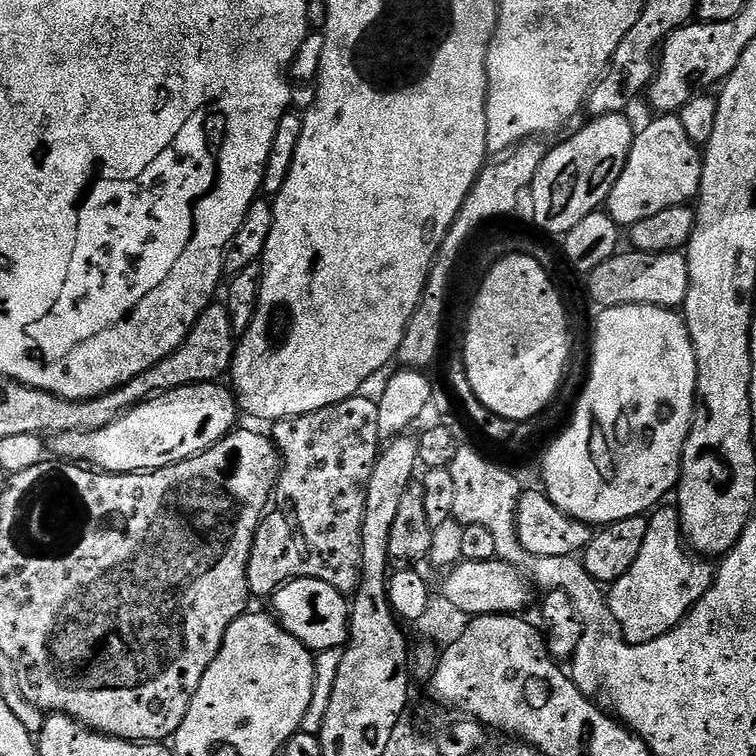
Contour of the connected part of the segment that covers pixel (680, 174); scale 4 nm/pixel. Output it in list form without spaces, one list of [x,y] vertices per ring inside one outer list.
[[[657,115],[646,130],[635,134],[626,166],[607,198],[606,211],[615,224],[631,226],[679,204],[691,205],[700,195],[703,169],[701,149],[686,134],[679,115]]]

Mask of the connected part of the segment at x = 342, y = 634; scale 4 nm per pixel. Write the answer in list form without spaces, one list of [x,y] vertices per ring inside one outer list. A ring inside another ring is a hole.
[[[298,578],[281,584],[272,593],[270,603],[281,626],[313,653],[343,649],[350,639],[350,604],[345,593],[318,578]]]

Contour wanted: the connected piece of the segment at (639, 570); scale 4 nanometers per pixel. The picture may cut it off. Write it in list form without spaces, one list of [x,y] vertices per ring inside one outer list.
[[[675,507],[660,508],[653,516],[647,517],[646,538],[642,538],[642,548],[638,550],[638,558],[634,558],[634,566],[622,574],[606,592],[610,614],[618,620],[622,634],[628,644],[645,644],[654,642],[654,638],[662,638],[674,626],[683,622],[693,606],[707,594],[712,585],[714,568],[707,559],[693,554],[686,547],[686,541],[680,530],[680,513]]]

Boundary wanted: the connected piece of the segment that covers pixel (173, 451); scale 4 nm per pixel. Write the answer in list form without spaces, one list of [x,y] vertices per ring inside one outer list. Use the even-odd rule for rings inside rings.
[[[223,383],[191,384],[162,392],[124,412],[114,422],[102,426],[93,432],[58,432],[51,437],[50,448],[57,457],[69,462],[83,462],[101,472],[153,472],[156,468],[165,468],[205,452],[218,441],[223,440],[229,432],[237,427],[238,401],[231,387]]]

